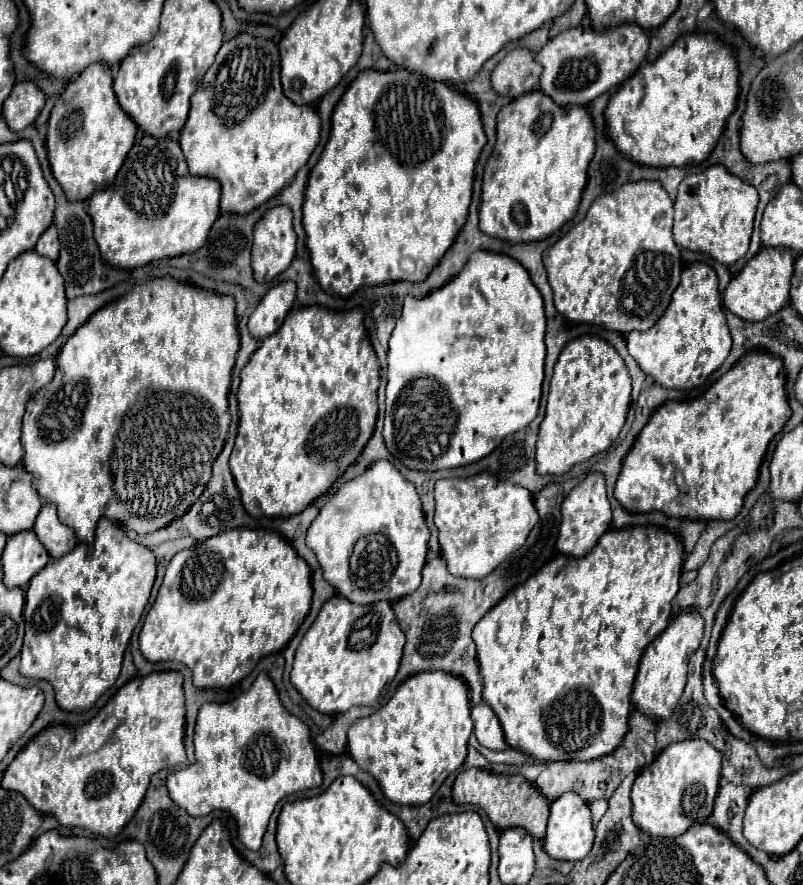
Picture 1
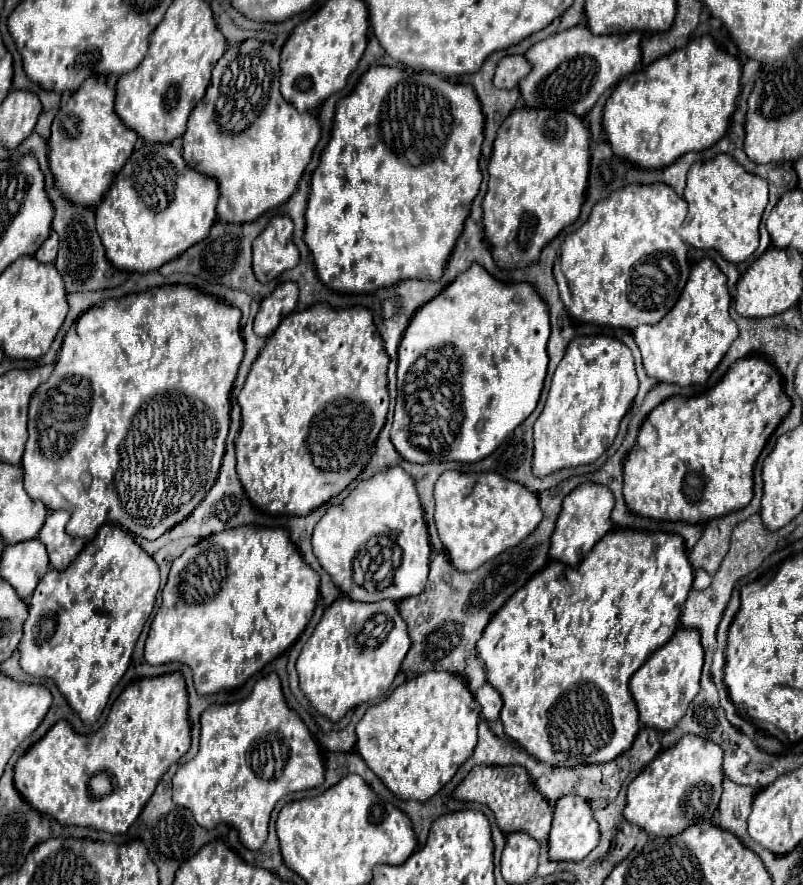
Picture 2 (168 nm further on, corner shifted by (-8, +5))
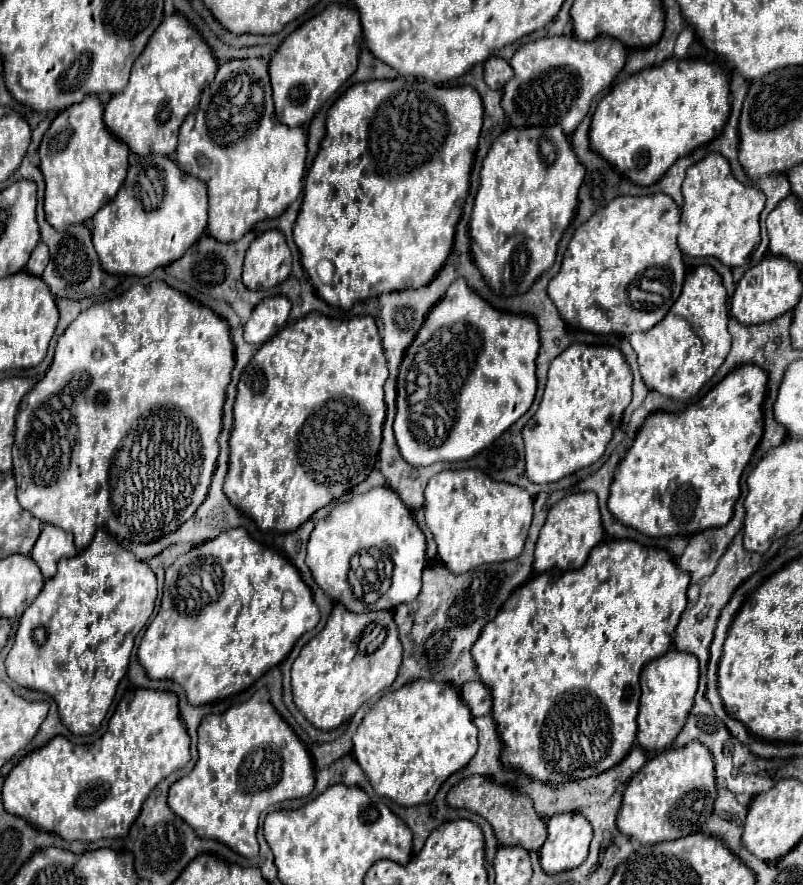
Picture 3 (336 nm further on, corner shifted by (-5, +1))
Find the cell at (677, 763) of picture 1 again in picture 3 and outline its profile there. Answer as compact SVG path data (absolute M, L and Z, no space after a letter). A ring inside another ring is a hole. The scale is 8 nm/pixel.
M692 741L686 747L674 747L658 753L638 771L638 775L630 779L616 817L616 825L626 837L642 845L672 841L702 831L706 819L712 813L714 799L714 761L702 743Z

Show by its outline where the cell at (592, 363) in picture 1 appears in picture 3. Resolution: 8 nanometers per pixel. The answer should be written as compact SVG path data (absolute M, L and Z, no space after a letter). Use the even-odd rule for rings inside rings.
M578 343L566 347L550 363L546 391L540 401L540 407L522 429L526 453L526 477L534 483L552 483L598 461L604 455L606 445L612 439L614 429L620 425L622 413L630 401L632 401L632 371L620 349L586 347Z

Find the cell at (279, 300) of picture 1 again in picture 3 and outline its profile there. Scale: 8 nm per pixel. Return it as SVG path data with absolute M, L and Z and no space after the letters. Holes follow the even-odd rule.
M282 295L260 301L244 325L244 339L252 345L266 343L286 325L288 313L290 313L290 301Z

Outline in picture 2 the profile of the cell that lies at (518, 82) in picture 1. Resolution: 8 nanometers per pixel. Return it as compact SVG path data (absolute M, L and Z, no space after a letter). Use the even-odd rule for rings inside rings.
M507 55L497 65L493 85L497 89L515 89L519 87L519 81L531 73L531 69L533 67L525 55Z

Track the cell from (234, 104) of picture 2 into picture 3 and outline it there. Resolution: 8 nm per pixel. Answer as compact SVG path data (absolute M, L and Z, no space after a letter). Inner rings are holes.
M232 59L218 67L216 77L204 91L200 105L180 127L176 163L186 175L194 175L208 185L208 235L230 243L242 239L256 223L282 215L300 195L306 169L306 133L302 127L278 123L268 77L268 65L262 59Z

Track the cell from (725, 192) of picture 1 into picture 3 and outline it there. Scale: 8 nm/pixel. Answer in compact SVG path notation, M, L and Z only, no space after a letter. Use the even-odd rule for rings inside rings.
M710 153L686 171L682 185L684 205L678 233L678 249L690 257L716 257L728 267L740 267L760 243L760 213L766 197L756 187L740 183L720 153Z

